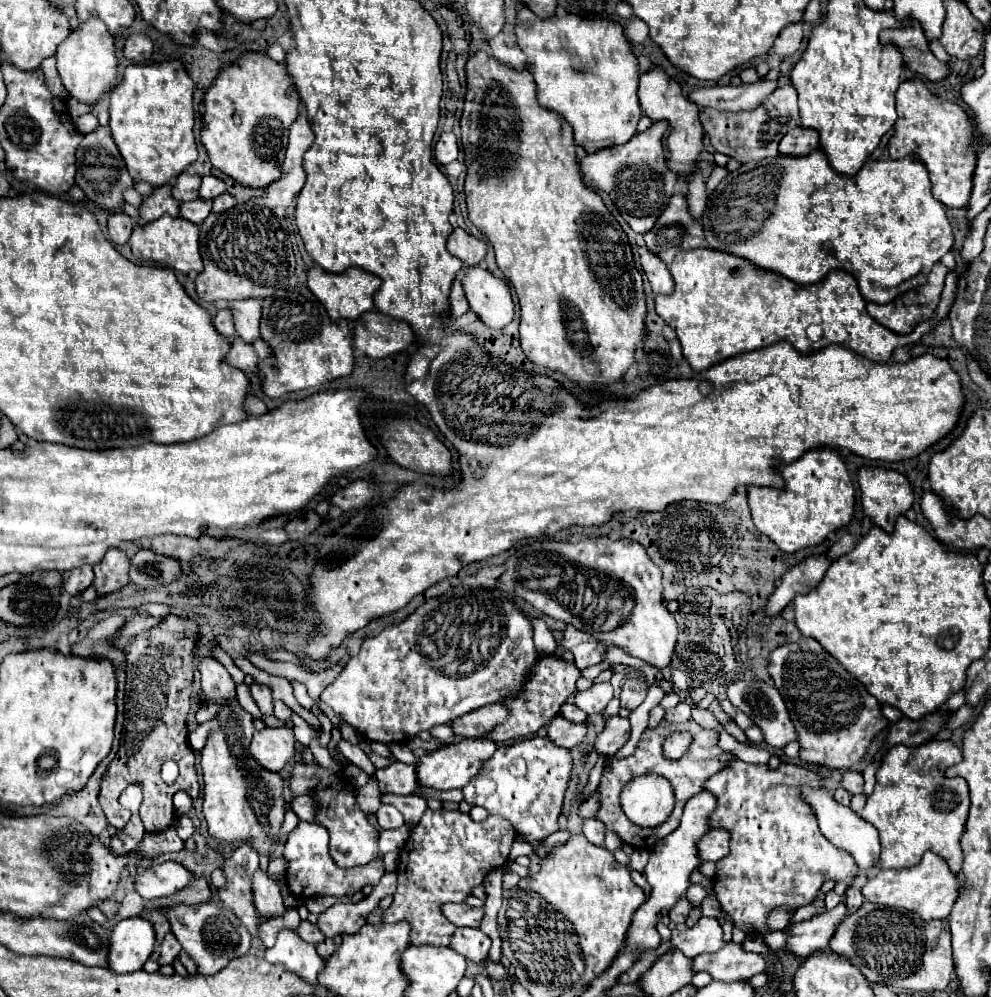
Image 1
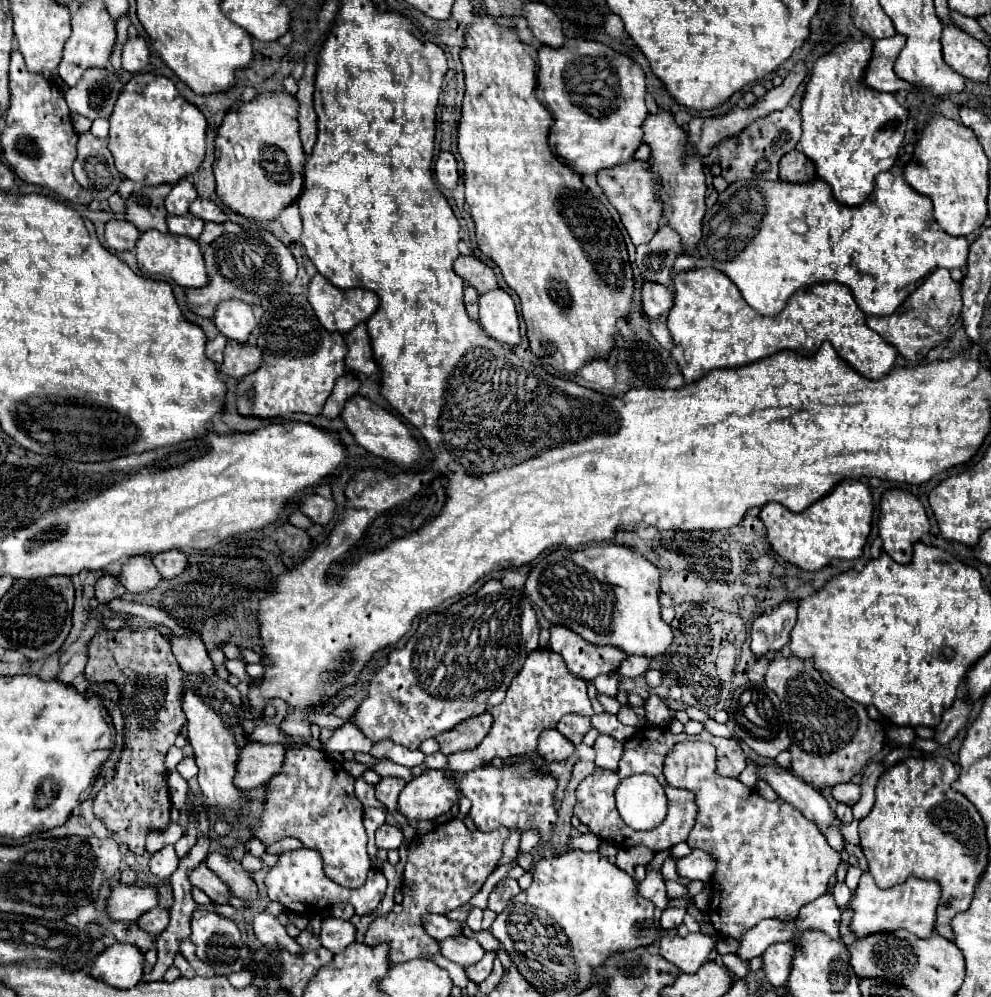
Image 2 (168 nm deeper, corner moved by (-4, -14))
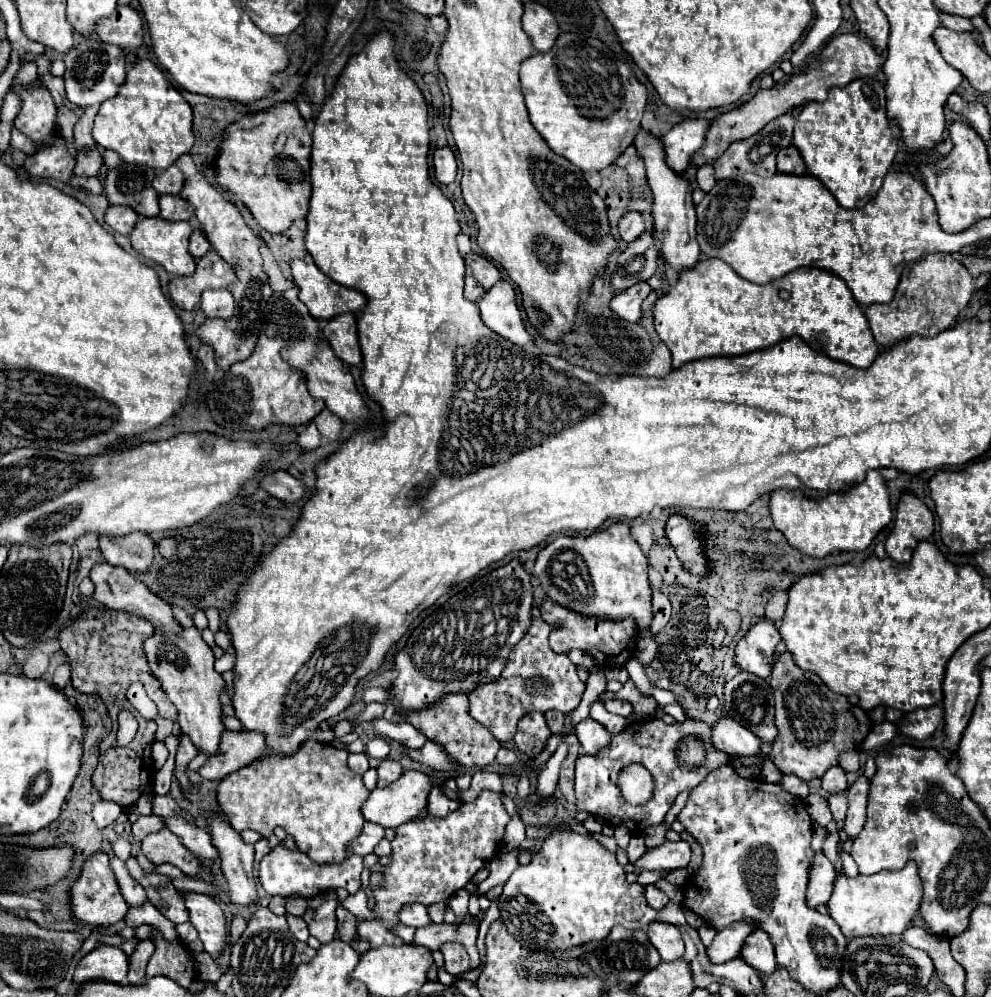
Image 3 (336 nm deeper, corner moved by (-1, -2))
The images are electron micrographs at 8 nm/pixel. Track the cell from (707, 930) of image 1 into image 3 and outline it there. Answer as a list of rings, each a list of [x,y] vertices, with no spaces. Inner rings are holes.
[[[653,922],[647,928],[647,936],[651,940],[651,944],[659,950],[661,958],[665,962],[673,962],[683,958],[685,952],[685,944],[681,940],[681,932],[675,924],[667,924],[667,922]]]

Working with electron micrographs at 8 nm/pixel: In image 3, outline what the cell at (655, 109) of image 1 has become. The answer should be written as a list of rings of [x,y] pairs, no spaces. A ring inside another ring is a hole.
[[[641,130],[635,138],[635,146],[639,148],[647,166],[647,180],[653,192],[651,216],[655,220],[655,236],[661,242],[661,256],[679,274],[683,270],[693,268],[699,260],[699,244],[695,240],[697,220],[695,220],[695,204],[691,200],[691,184],[683,180],[679,174],[669,170],[669,166],[665,164],[665,152],[659,138]]]

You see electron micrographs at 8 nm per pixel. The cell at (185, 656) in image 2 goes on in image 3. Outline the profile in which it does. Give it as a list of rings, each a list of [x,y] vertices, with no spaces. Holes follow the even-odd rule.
[[[101,562],[101,564],[95,564],[91,568],[91,574],[89,578],[93,580],[95,584],[95,592],[93,592],[93,598],[97,602],[101,602],[103,606],[107,608],[113,608],[113,610],[125,610],[125,612],[135,612],[137,616],[143,616],[147,618],[151,624],[155,624],[155,628],[163,628],[163,630],[173,630],[177,632],[179,630],[179,622],[175,620],[173,612],[171,612],[171,606],[167,602],[163,602],[159,596],[155,596],[141,580],[137,580],[127,568],[121,568],[121,566],[111,566],[107,562]]]

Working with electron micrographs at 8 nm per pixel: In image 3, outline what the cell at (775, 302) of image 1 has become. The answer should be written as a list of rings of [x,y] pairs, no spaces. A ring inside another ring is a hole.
[[[717,258],[701,260],[695,264],[693,270],[681,272],[679,282],[671,288],[671,292],[667,292],[655,302],[653,314],[655,314],[655,330],[671,350],[673,368],[679,368],[685,362],[699,358],[737,356],[763,350],[791,336],[801,336],[813,350],[825,352],[831,360],[839,360],[855,368],[869,368],[877,356],[877,344],[873,342],[873,334],[865,320],[863,310],[853,300],[853,294],[849,292],[845,280],[827,270],[801,268],[785,274],[781,280],[775,280],[767,286],[757,286],[737,276],[735,270],[723,260]],[[779,290],[787,290],[789,298],[781,300],[777,296]]]

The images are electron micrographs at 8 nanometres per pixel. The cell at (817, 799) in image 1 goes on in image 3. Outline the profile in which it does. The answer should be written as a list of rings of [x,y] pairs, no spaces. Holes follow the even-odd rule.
[[[721,716],[713,724],[711,746],[727,754],[753,756],[755,752],[759,752],[761,740],[753,732],[749,732],[745,726],[741,726],[737,720],[731,720],[729,716]]]

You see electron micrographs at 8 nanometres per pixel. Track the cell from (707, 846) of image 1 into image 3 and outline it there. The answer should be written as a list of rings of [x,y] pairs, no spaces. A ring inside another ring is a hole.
[[[685,840],[663,842],[657,848],[647,848],[645,854],[635,862],[641,870],[675,870],[687,866],[691,858],[691,848]]]

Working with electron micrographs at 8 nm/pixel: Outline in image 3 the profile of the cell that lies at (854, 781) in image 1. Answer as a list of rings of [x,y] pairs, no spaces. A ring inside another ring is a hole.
[[[833,766],[825,772],[825,776],[821,776],[821,786],[823,790],[827,790],[829,794],[839,794],[839,792],[845,792],[847,790],[847,778],[845,778],[845,772],[839,768],[839,766]]]

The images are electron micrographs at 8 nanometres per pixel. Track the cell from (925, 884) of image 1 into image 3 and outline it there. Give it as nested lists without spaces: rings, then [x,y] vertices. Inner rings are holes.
[[[907,862],[903,870],[897,872],[877,872],[873,876],[849,878],[837,872],[835,890],[827,902],[829,916],[839,924],[845,938],[855,936],[881,936],[881,934],[901,934],[913,916],[917,916],[921,902],[921,880],[917,874],[917,864]]]

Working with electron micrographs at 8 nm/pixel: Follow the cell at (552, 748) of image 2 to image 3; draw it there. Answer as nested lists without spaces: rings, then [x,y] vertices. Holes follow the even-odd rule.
[[[527,712],[517,724],[517,732],[513,736],[513,742],[523,754],[527,754],[529,758],[535,758],[545,748],[545,742],[549,736],[551,736],[549,726],[547,726],[543,714],[541,712]]]

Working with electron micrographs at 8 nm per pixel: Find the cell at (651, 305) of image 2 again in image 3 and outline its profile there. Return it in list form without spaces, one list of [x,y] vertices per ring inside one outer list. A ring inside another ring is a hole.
[[[637,282],[629,290],[613,296],[609,302],[609,308],[619,318],[627,322],[637,322],[641,318],[641,302],[647,298],[649,292],[651,292],[651,286],[647,282]]]

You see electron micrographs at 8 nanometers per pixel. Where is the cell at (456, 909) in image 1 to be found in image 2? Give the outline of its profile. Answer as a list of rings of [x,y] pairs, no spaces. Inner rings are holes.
[[[436,914],[424,916],[424,928],[436,940],[448,940],[452,936],[462,934],[462,924],[460,922],[454,922],[446,916],[436,916]]]

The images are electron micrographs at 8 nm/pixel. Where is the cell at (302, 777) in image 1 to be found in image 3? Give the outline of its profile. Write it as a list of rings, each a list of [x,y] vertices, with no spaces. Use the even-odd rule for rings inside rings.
[[[307,740],[293,756],[259,758],[225,776],[217,788],[217,802],[237,832],[255,830],[269,838],[281,826],[311,860],[341,862],[347,844],[361,832],[361,804],[369,796],[361,776],[347,766],[347,756],[345,750]]]

